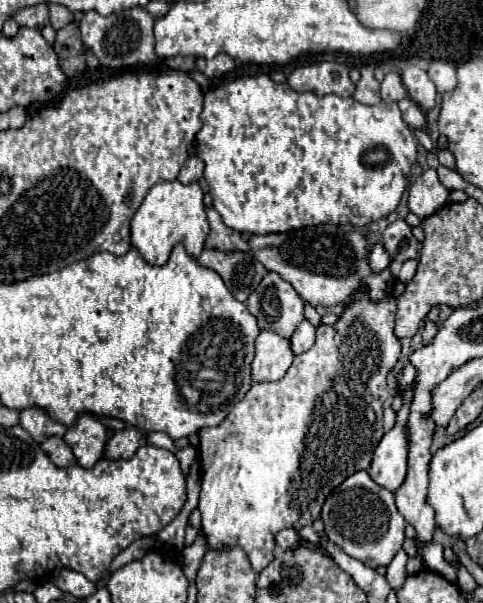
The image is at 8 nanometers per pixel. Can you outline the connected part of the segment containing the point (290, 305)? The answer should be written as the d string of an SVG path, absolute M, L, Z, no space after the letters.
M267 273L255 293L247 299L247 307L257 317L261 329L275 329L283 337L291 337L303 315L303 299L277 273Z

